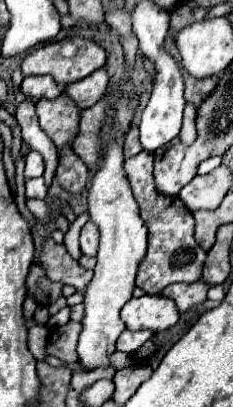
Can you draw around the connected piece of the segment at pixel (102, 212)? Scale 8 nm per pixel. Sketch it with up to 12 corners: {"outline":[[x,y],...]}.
{"outline":[[139,95],[113,103],[111,141],[87,191],[99,227],[77,355],[109,367],[147,251],[123,169]]}

